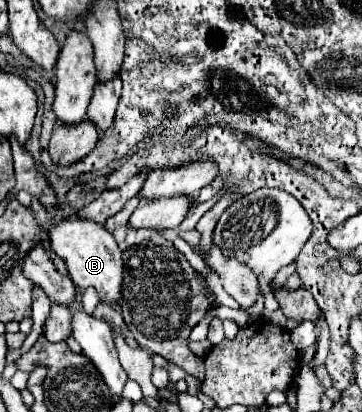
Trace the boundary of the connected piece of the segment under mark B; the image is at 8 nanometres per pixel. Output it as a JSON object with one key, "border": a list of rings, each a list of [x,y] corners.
{"border":[[[61,217],[57,223],[49,227],[49,239],[53,251],[67,263],[69,277],[79,289],[95,287],[103,303],[115,303],[121,297],[123,285],[123,259],[121,249],[115,243],[113,235],[95,221],[81,217]]]}

